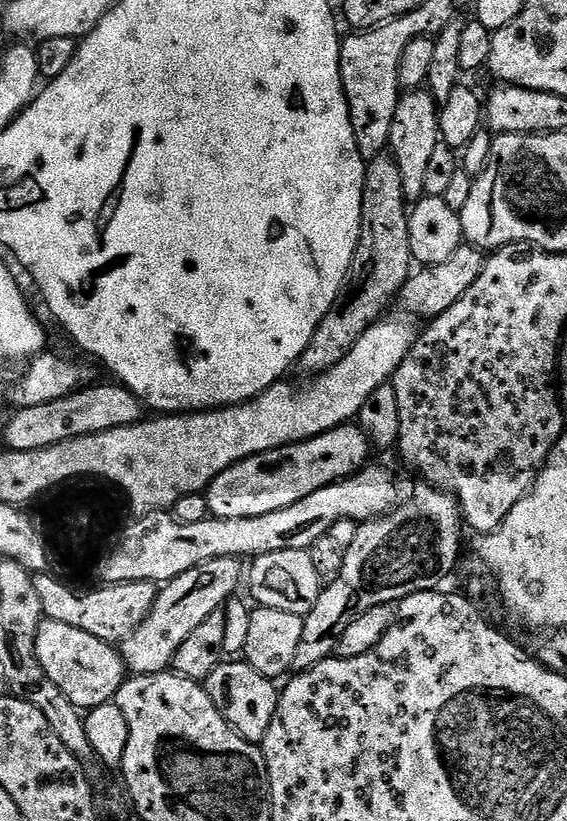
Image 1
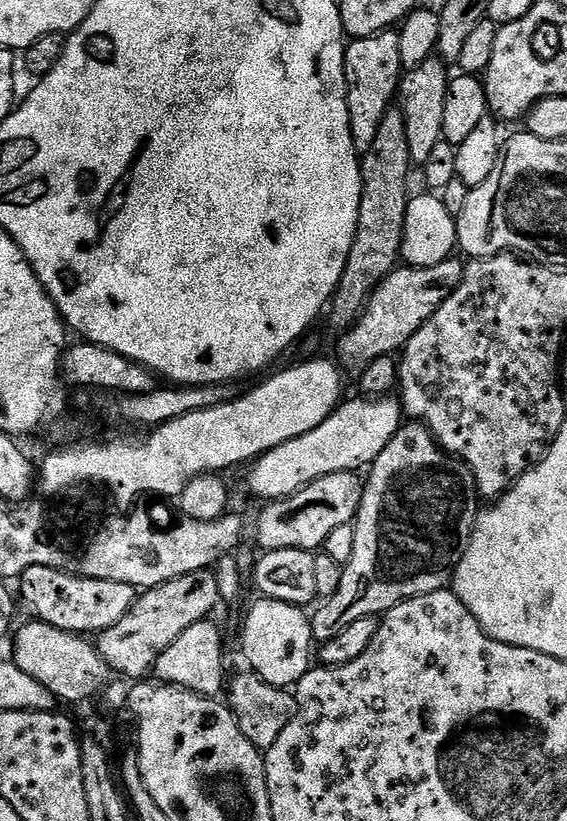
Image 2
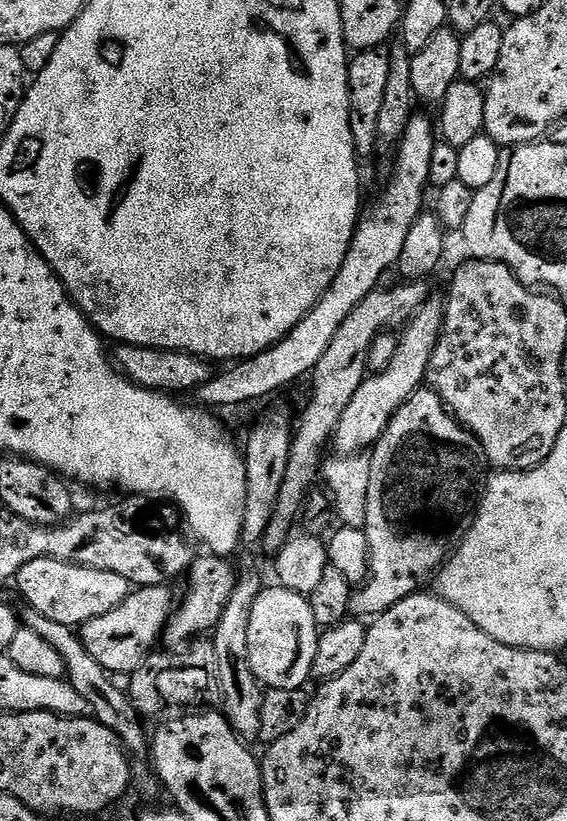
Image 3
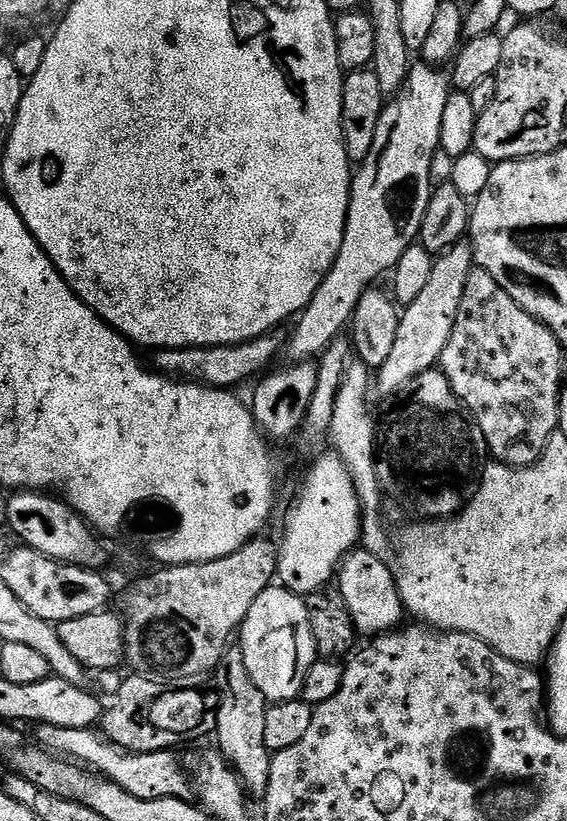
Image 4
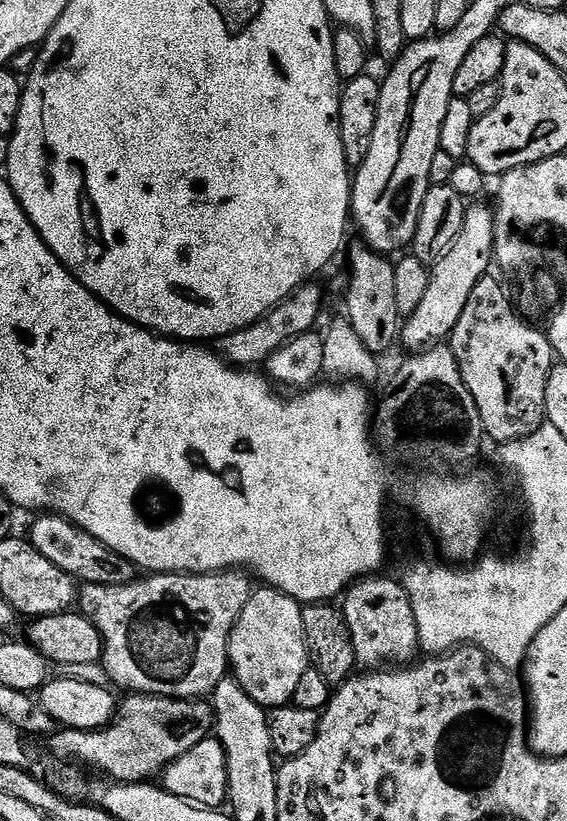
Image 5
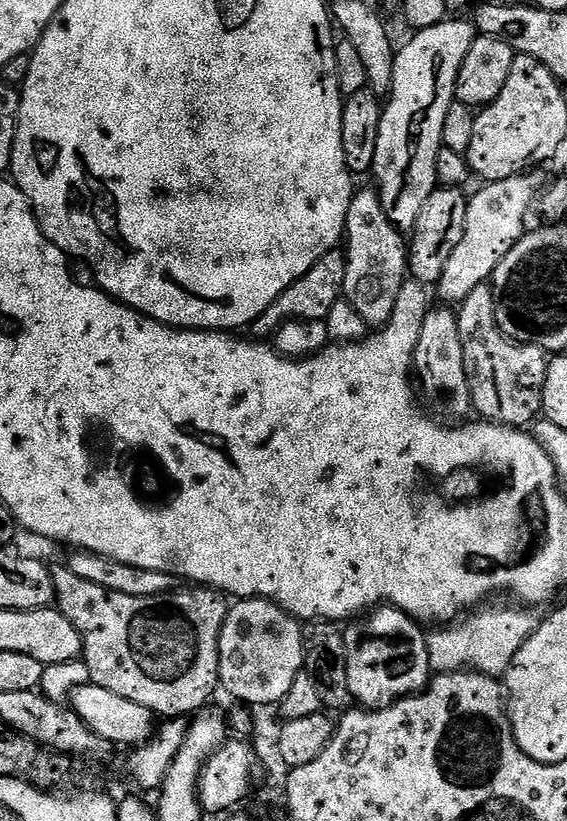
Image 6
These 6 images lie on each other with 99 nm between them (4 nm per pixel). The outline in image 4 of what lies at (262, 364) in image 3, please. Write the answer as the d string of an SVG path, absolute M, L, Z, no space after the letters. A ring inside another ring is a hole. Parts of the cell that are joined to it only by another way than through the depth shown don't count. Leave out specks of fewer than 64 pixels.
M423 62L413 63L408 71L406 82L397 96L391 97L384 105L384 113L378 122L378 134L374 134L374 146L370 146L370 154L364 163L355 169L352 178L352 193L348 203L348 221L342 238L342 250L338 250L338 258L334 258L334 266L330 266L330 274L318 286L314 298L295 321L296 329L287 337L286 352L296 362L308 362L326 351L330 342L345 331L351 321L354 310L362 298L362 294L377 283L380 275L391 273L398 258L406 254L411 244L417 243L422 226L422 218L426 214L426 206L432 197L434 187L430 178L430 162L440 146L442 130L442 110L446 110L446 98L450 91L450 76L447 71Z

